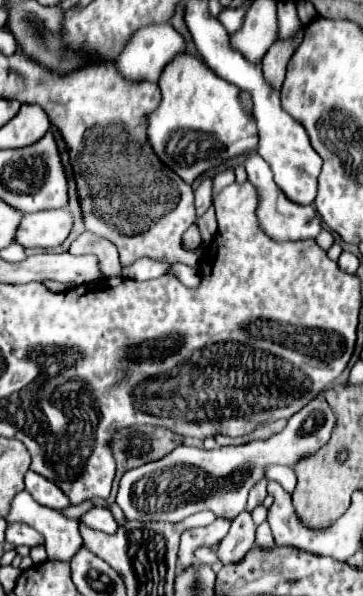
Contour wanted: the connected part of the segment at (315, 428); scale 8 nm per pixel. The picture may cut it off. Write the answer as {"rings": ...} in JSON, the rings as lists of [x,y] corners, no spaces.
{"rings":[[[324,397],[312,399],[296,415],[288,419],[282,433],[266,439],[252,441],[240,447],[216,447],[212,451],[196,447],[176,447],[170,455],[130,469],[120,479],[116,503],[122,507],[126,519],[138,521],[182,521],[188,515],[210,509],[218,517],[234,519],[246,509],[250,487],[264,477],[264,467],[270,463],[292,467],[304,455],[318,451],[328,443],[336,427],[336,415]]]}

